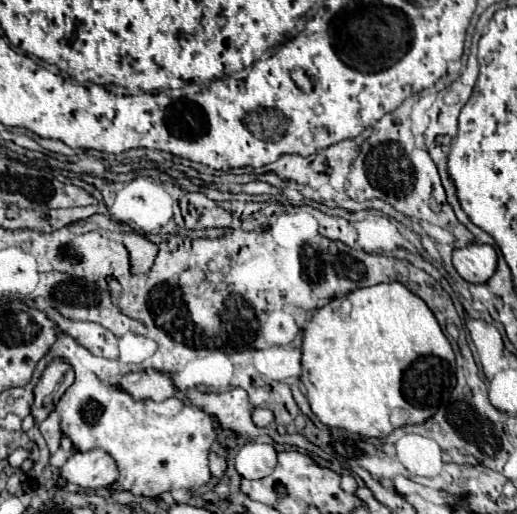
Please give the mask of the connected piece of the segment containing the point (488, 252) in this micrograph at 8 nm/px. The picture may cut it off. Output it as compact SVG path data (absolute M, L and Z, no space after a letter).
M474 243L462 249L454 249L452 261L456 271L468 283L486 283L496 271L498 255L490 245Z

